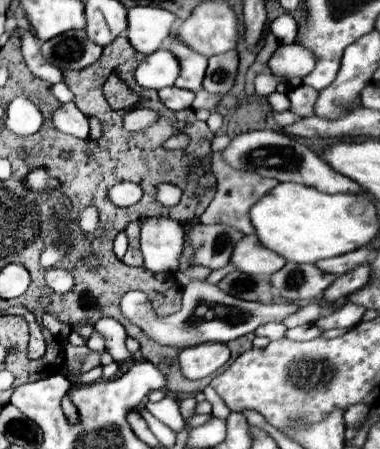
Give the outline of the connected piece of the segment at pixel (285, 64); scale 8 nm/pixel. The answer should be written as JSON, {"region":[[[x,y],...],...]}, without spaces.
{"region":[[[279,44],[273,58],[269,60],[271,72],[279,76],[307,76],[315,68],[317,56],[311,50],[301,48],[301,44]]]}

